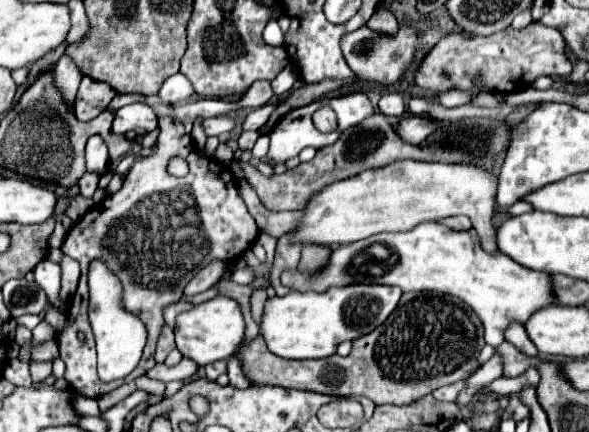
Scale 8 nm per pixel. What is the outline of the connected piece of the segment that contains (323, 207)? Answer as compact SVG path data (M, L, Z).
M395 161L387 167L359 173L357 177L349 177L347 181L337 181L327 185L321 193L317 193L309 205L305 207L305 215L297 225L295 239L301 243L321 243L321 245L347 245L359 239L365 239L383 231L409 231L419 223L441 221L453 215L467 215L473 223L473 229L481 235L481 245L485 251L495 251L493 229L487 229L487 223L495 211L495 195L499 187L499 177L483 165L451 165L451 163L425 163L425 161Z

